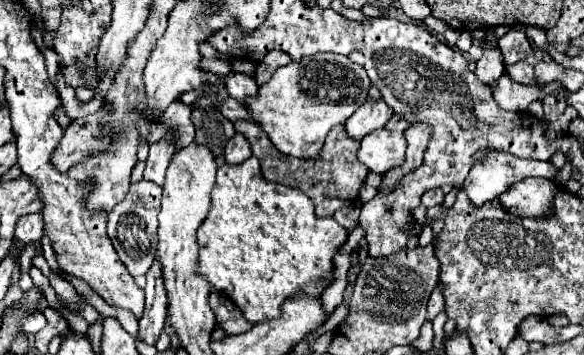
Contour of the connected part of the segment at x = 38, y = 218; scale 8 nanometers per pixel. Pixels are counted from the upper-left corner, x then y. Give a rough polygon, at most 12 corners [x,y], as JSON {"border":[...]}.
{"border":[[40,213],[16,223],[16,241],[38,243],[44,233]]}

